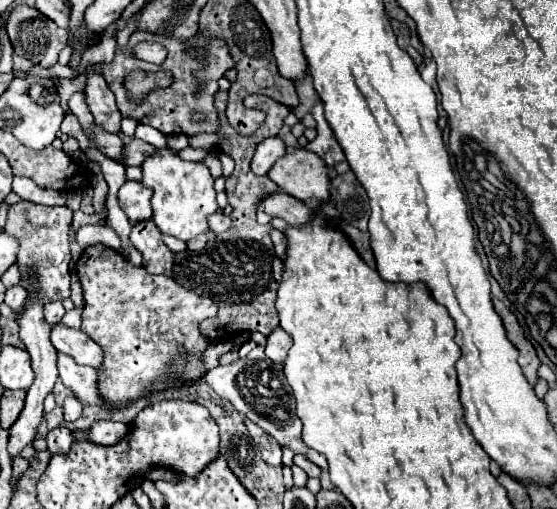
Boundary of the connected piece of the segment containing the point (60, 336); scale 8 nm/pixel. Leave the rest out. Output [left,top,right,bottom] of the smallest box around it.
[51,324,103,368]

